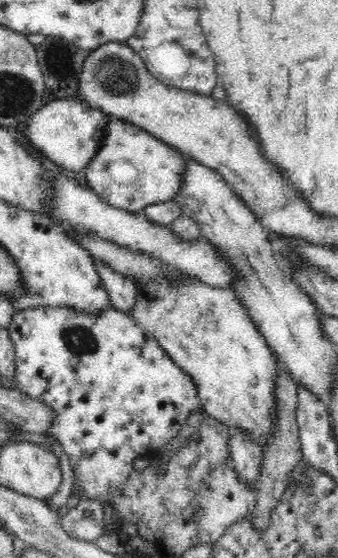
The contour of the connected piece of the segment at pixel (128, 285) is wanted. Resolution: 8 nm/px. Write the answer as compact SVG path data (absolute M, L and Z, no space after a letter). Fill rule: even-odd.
M93 258L96 273L102 279L102 285L106 288L106 293L112 301L112 307L127 314L136 304L136 286L135 282L126 276L116 273L116 270L110 268L102 261Z

